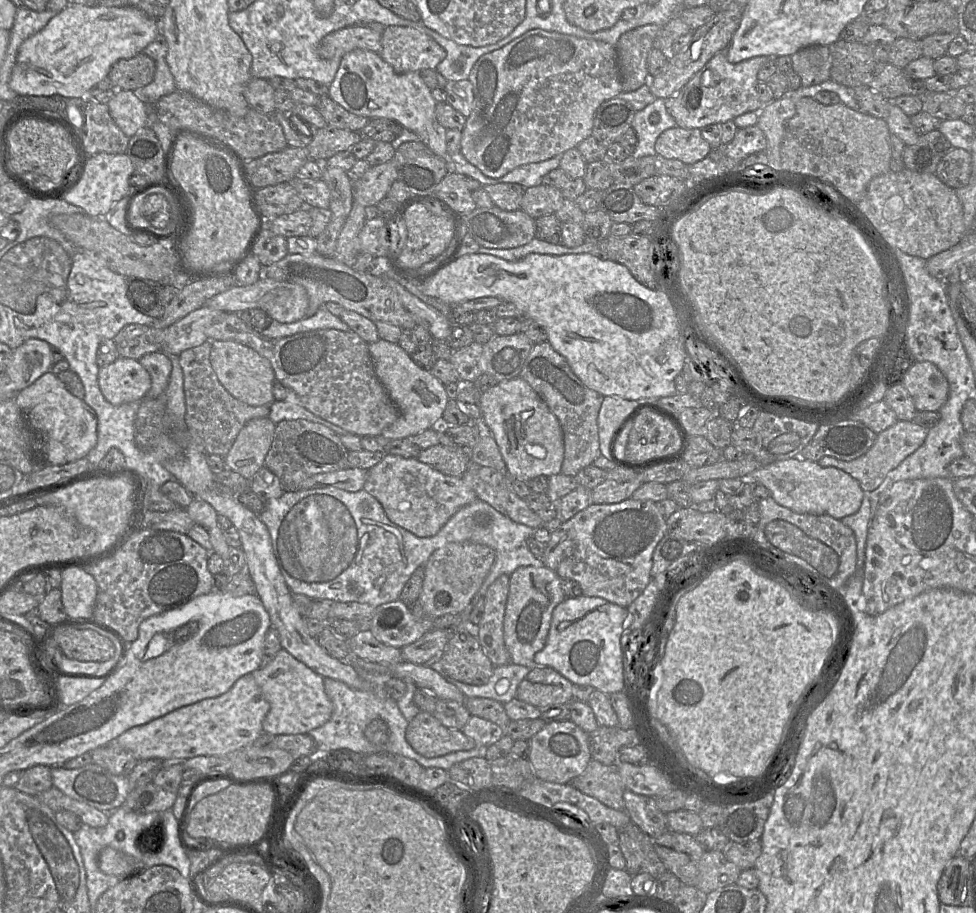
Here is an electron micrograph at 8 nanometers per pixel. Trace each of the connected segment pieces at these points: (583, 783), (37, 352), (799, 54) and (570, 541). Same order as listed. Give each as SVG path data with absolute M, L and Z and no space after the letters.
M592 759L588 763L585 771L581 775L575 777L570 784L584 794L596 798L610 808L615 810L625 810L623 794L626 788L620 776L617 764L605 765Z
M30 338L13 350L10 362L5 369L5 374L11 382L11 391L17 393L30 386L52 366L52 346L41 339Z
M827 45L805 47L791 55L794 71L800 76L802 86L820 84L831 75L831 52Z
M628 498L614 504L590 504L550 533L543 564L560 578L578 582L582 595L603 598L627 608L651 581L653 552L666 533L666 517L659 511L657 502Z

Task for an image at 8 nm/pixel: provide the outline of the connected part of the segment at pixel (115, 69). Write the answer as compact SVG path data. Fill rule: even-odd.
M144 53L114 63L108 78L117 90L136 90L148 85L154 78L156 61Z

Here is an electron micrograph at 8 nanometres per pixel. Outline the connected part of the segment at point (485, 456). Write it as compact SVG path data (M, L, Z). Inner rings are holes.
M482 416L472 420L478 430L478 442L469 450L470 461L478 466L491 467L508 476L505 462L489 427Z

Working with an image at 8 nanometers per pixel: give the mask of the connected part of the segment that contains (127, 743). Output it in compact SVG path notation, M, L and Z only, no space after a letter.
M252 673L240 677L220 696L178 708L146 724L132 727L115 738L139 760L183 761L195 756L233 754L250 745L263 733L262 722L270 709Z

